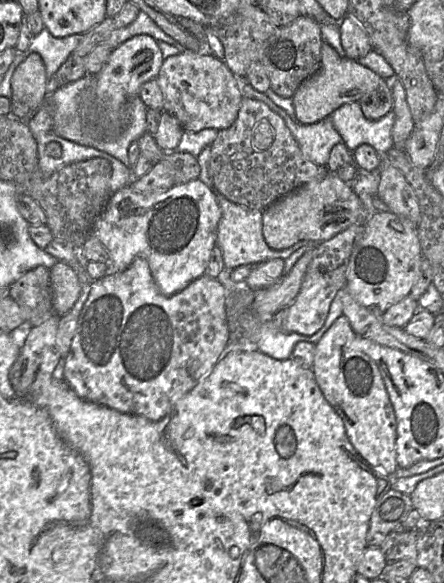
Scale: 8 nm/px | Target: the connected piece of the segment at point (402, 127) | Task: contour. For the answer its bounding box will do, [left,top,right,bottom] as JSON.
[385,74,414,148]

